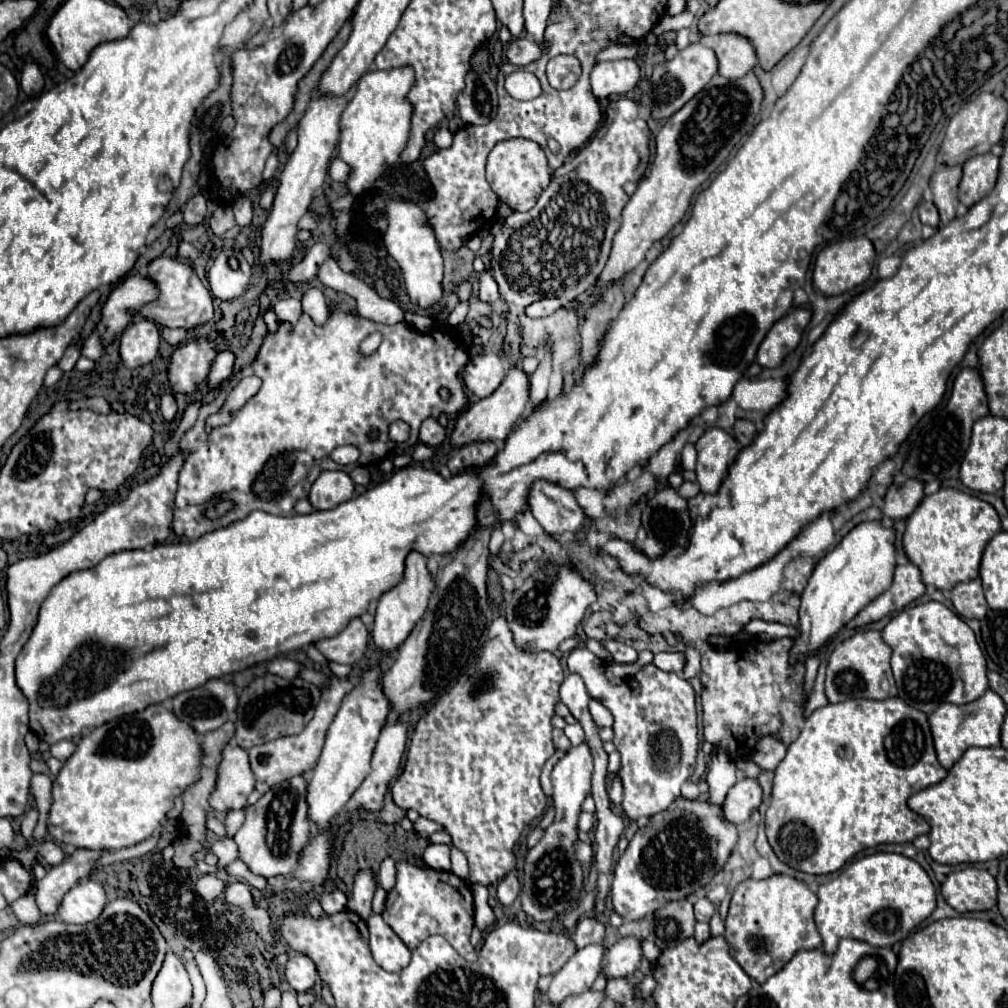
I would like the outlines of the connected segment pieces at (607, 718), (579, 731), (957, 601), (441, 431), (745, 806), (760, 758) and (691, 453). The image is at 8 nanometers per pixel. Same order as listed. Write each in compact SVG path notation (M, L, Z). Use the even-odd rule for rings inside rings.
M591 699L588 707L597 712L597 722L600 724L600 727L611 727L613 725L611 712L602 703Z
M568 724L567 727L564 728L564 733L569 737L569 741L573 743L573 745L581 745L584 740L584 731L581 725Z
M973 579L967 583L959 583L953 587L953 607L965 619L985 619L987 615L987 601L983 595L981 579Z
M427 417L427 419L423 421L421 431L419 431L419 439L421 439L421 443L435 447L435 445L443 443L445 437L447 437L447 431L445 431L445 427L439 425L439 421L437 421L435 417Z
M745 777L731 787L723 805L723 815L727 817L727 821L739 825L747 821L751 813L761 805L761 797L763 797L763 791L757 779Z
M763 737L757 743L755 751L749 755L749 759L767 771L773 771L781 763L785 753L787 753L787 747L777 737Z
M687 443L687 445L683 447L683 453L681 453L681 465L683 465L683 469L693 471L693 469L695 469L695 459L697 459L695 447L693 447L691 443Z

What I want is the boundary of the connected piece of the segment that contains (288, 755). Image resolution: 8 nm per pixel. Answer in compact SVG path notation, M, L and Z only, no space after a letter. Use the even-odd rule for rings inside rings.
M329 677L331 683L329 683L329 689L323 691L321 695L321 701L317 705L317 711L315 711L315 717L305 725L305 729L299 733L299 735L289 735L289 737L279 737L275 741L269 741L269 743L263 743L263 745L257 745L257 747L251 747L247 753L249 753L249 761L251 761L251 769L255 773L255 779L257 779L257 785L255 789L259 793L267 793L271 787L291 779L291 777L297 777L297 775L305 775L307 771L311 771L319 759L319 753L323 749L323 741L325 741L325 735L327 735L327 729L333 721L333 717L337 715L339 707L341 707L341 701L345 695L349 695L353 691L353 683L347 681L347 679L337 679L337 677Z

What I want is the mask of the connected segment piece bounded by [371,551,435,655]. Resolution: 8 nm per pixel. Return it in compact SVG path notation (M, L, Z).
M415 551L409 553L409 557L405 561L403 581L379 597L375 625L373 625L371 635L373 635L375 645L383 653L391 655L409 637L411 629L415 627L415 623L423 617L423 613L427 609L427 601L429 601L429 595L433 593L433 587L435 587L435 581L431 579L431 575L427 571L427 559L421 553L415 553Z

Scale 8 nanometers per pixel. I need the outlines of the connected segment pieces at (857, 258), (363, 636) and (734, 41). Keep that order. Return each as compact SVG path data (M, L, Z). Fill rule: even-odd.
M857 237L849 241L839 241L833 245L827 245L819 251L813 267L813 285L823 295L841 295L845 291L851 291L853 287L861 285L873 271L875 265L875 249L873 243L867 237Z
M353 619L339 635L321 639L315 643L315 647L327 657L327 661L353 665L367 651L367 641L369 641L367 627L363 625L361 619Z
M721 33L713 37L713 51L719 59L719 75L739 79L757 65L757 53L751 41L737 33Z

